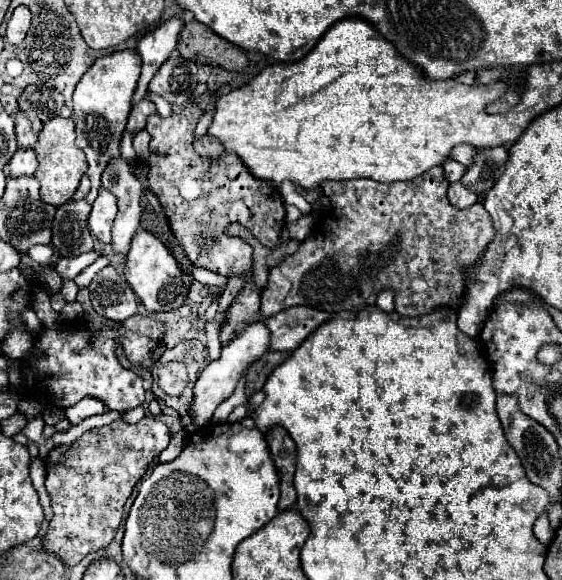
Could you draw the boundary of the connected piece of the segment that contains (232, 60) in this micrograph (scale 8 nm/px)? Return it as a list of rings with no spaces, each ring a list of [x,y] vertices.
[[[192,20],[184,24],[178,36],[176,50],[186,60],[192,60],[196,64],[208,64],[208,66],[220,66],[224,70],[244,70],[248,64],[246,52],[234,46],[232,42],[220,38],[214,34],[208,26]]]

